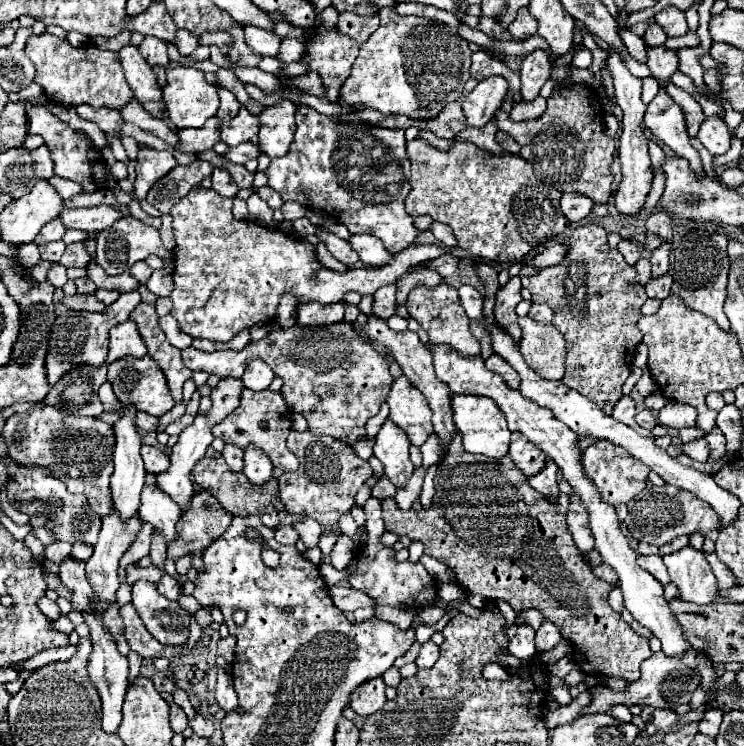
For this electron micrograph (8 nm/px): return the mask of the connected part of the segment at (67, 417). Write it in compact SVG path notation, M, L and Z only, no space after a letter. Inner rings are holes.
M39 406L27 414L13 414L7 418L1 434L5 436L9 456L17 464L47 466L53 476L65 480L69 492L83 492L89 496L89 506L99 516L109 514L109 478L113 472L113 430L109 424L89 416L67 414L53 406Z

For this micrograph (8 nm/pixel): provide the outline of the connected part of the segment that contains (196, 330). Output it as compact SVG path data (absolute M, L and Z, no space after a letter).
M193 188L173 206L177 246L173 250L175 288L171 292L171 314L177 318L181 330L193 338L229 342L243 328L273 320L283 294L293 294L297 308L309 300L325 306L337 304L345 300L347 292L373 296L377 288L393 284L407 268L445 254L435 244L413 244L395 254L387 266L335 272L317 260L313 246L305 238L289 238L281 230L251 220L237 220L231 214L231 204L231 200L219 196L215 190Z

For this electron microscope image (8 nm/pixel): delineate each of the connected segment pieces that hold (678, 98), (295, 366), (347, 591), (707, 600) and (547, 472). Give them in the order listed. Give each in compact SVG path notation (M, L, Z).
M665 82L665 86L667 86L669 96L683 108L685 120L687 120L687 130L689 130L691 136L695 136L697 130L699 130L699 122L705 118L703 112L701 112L701 106L685 90L677 88L673 82Z
M337 322L325 328L293 326L289 330L277 330L241 352L223 350L209 354L193 346L183 348L183 364L187 368L203 370L219 378L241 378L251 358L265 360L275 376L283 378L281 394L285 394L293 412L301 412L307 418L309 432L329 434L347 446L365 438L365 422L379 412L389 394L389 390L379 388L393 384L387 356L361 338L349 322Z
M333 586L329 588L333 604L343 612L355 612L357 608L375 608L375 600L371 596L365 596L365 592L355 590L351 586Z
M685 546L673 554L663 556L671 582L679 590L679 598L695 604L711 604L717 600L717 580L701 550Z
M547 460L543 470L537 476L529 478L529 484L537 492L545 494L549 500L555 500L557 494L559 494L559 488L557 488L557 466L553 464L553 460Z

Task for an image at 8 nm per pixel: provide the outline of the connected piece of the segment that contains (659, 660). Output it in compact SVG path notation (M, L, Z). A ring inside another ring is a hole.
M655 652L651 658L647 658L641 664L639 680L631 682L625 692L613 692L609 688L593 690L593 700L587 706L585 714L607 712L615 704L625 704L625 706L631 706L631 704L645 706L645 704L649 704L649 706L655 706L655 708L677 708L681 704L691 702L693 692L701 684L701 676L695 674L695 670L691 670L689 666L685 666L681 660L683 660L681 656L667 656L665 652Z

